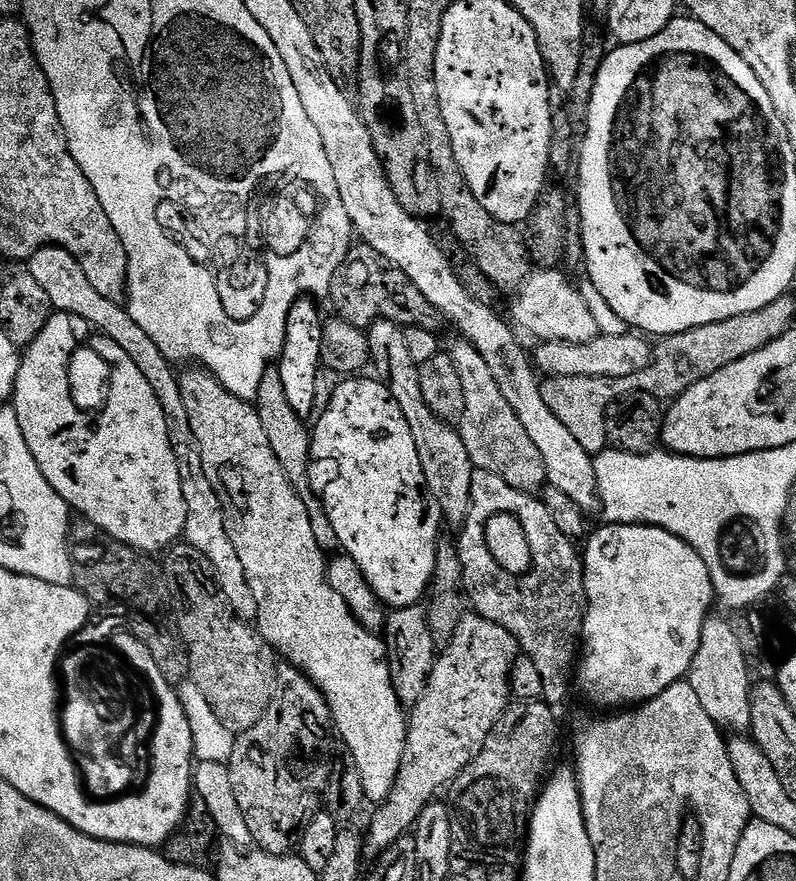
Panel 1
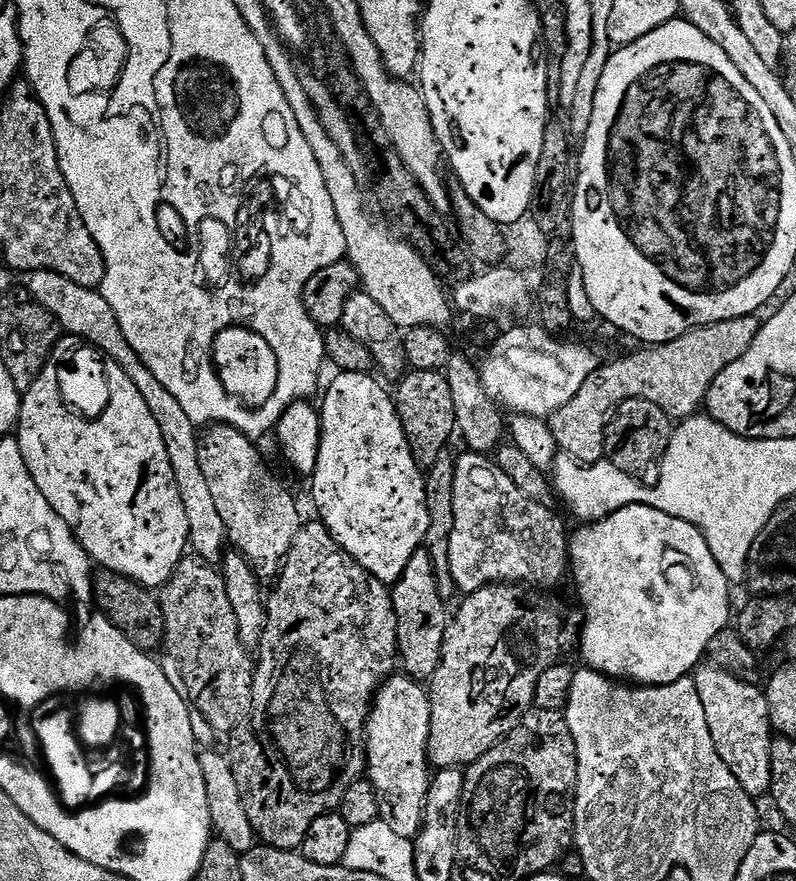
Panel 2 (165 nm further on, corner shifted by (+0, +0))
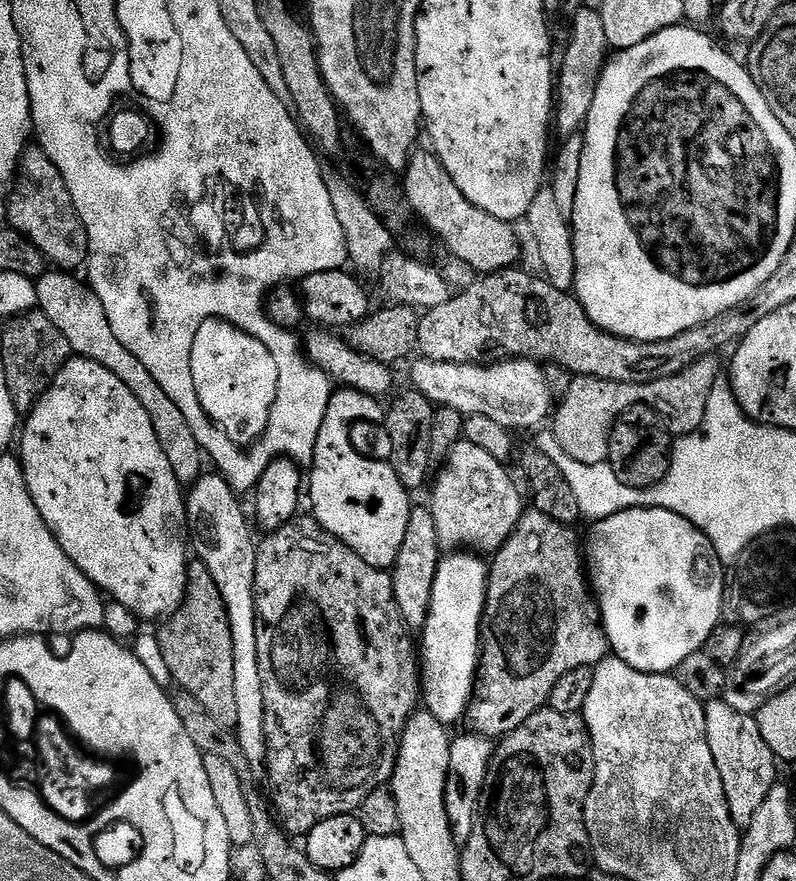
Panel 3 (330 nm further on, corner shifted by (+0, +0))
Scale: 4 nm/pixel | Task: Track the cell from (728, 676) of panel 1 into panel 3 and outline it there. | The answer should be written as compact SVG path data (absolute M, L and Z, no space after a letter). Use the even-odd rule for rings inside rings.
M723 700L707 701L706 734L712 744L714 762L718 762L718 774L722 774L722 786L726 790L726 798L730 806L730 814L734 822L747 826L750 818L758 814L758 806L766 802L766 794L778 783L776 755L762 742L762 730L758 730L758 722L751 712L734 710Z

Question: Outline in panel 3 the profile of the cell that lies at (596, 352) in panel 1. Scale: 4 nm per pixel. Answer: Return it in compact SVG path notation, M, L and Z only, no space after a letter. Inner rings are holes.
M417 359L412 368L411 387L423 394L434 406L458 410L465 418L481 416L498 422L498 426L509 430L516 428L539 429L544 419L549 419L554 401L543 377L543 367L534 360L501 360L499 362L481 362L479 364L455 364L454 362L434 362Z

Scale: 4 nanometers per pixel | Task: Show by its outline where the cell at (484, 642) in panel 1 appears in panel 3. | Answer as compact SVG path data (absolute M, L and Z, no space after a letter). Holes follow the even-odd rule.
M528 510L520 517L518 526L512 531L510 538L502 545L500 551L491 557L488 570L488 597L484 603L480 667L476 670L476 685L472 691L472 700L468 703L466 713L466 724L472 727L469 729L475 735L489 738L503 738L510 735L514 730L518 730L518 726L522 726L522 722L526 722L526 718L530 718L547 705L550 690L554 690L554 686L558 686L558 678L562 678L562 674L570 674L570 670L578 670L579 668L592 668L601 664L610 654L608 631L604 629L600 609L594 599L589 577L586 575L586 560L582 555L582 540L581 537L580 540L576 537L576 530L575 527L562 522L554 522L554 518L546 518L546 514Z

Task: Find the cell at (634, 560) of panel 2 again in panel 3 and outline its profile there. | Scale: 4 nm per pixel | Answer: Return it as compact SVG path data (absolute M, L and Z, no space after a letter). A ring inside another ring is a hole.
M665 508L622 510L610 518L595 521L591 528L592 533L589 534L588 540L586 536L586 572L594 581L594 596L598 601L604 629L608 631L608 642L611 651L622 662L634 666L634 670L665 674L675 673L680 664L686 662L686 658L690 658L690 654L701 651L711 640L717 628L721 627L720 615L723 617L726 612L726 566L718 558L718 554L712 543L706 538L706 534L702 534L693 524L686 522L686 518L682 518Z

